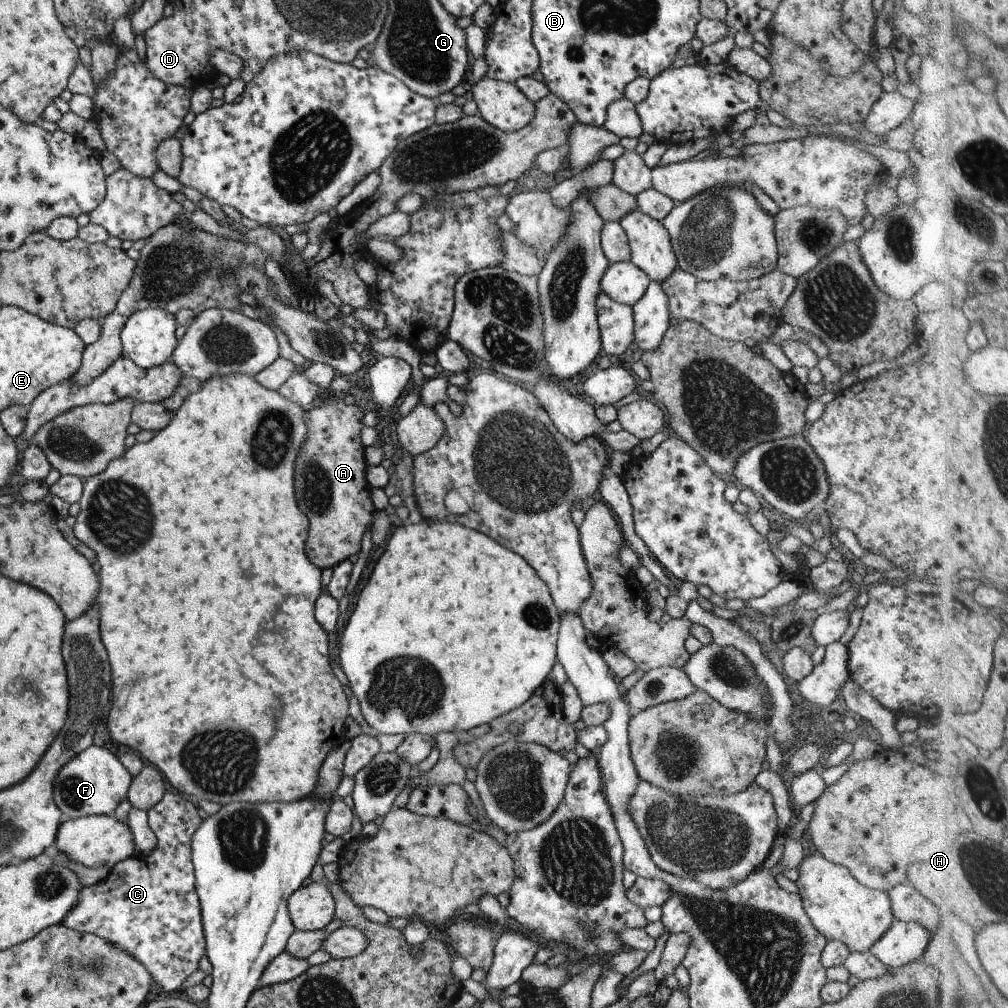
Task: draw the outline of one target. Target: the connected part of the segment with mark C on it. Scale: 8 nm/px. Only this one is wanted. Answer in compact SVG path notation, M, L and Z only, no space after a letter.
M165 791L161 800L158 800L157 804L154 804L151 808L149 808L149 810L146 810L149 828L153 831L156 838L155 848L149 852L148 855L135 856L135 854L132 854L130 857L120 860L119 863L115 863L108 870L108 873L103 879L92 885L81 887L77 895L76 905L70 908L70 911L65 914L64 919L60 922L61 925L67 927L68 929L73 929L74 931L79 931L80 933L91 933L97 935L104 941L120 947L120 949L125 953L129 953L129 955L133 956L134 959L137 959L143 965L143 968L145 968L145 970L149 973L151 980L153 980L153 982L155 982L155 984L157 984L157 986L162 988L165 992L171 992L171 990L177 990L177 988L180 988L181 983L187 978L187 976L198 969L199 959L205 956L204 936L200 917L200 904L195 890L194 868L192 867L192 860L190 859L190 840L192 834L202 823L202 819L197 815L198 811L199 809L189 802L189 800L185 800L181 794L177 794L177 792Z

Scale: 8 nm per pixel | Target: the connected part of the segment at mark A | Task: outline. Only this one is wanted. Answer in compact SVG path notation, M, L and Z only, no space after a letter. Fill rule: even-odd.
M328 393L327 396L324 401L313 403L304 412L306 435L295 457L295 476L293 476L297 504L309 521L305 554L320 569L332 568L347 560L349 556L359 553L361 538L367 526L372 526L372 516L375 512L369 499L371 487L365 478L367 468L364 459L365 447L359 439L359 430L364 426L361 423L364 413L356 403L351 405L345 403L341 395Z

